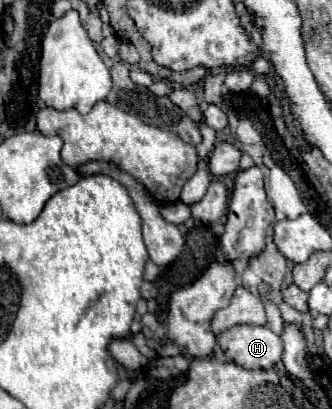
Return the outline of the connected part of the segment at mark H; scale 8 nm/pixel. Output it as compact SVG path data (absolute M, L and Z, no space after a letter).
M234 326L218 336L218 344L228 360L246 370L268 370L280 362L284 352L282 338L266 326Z

